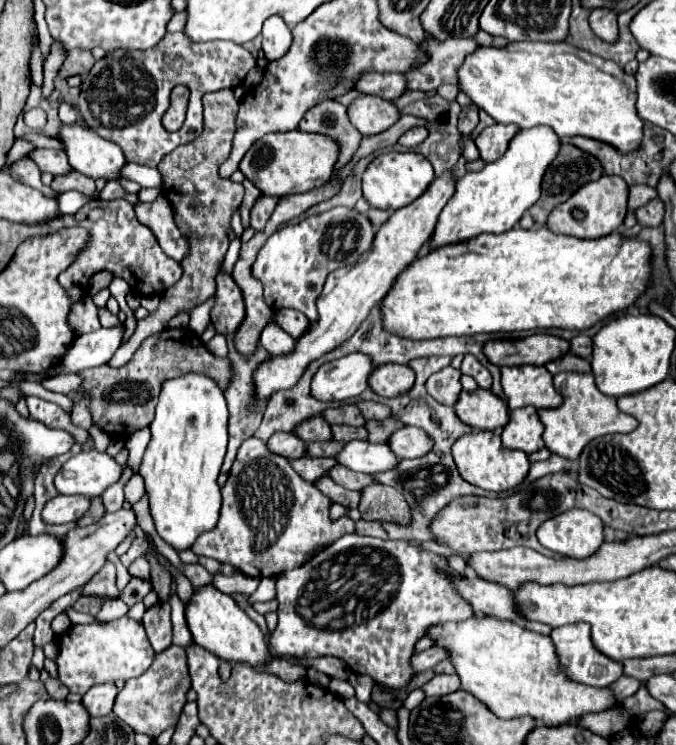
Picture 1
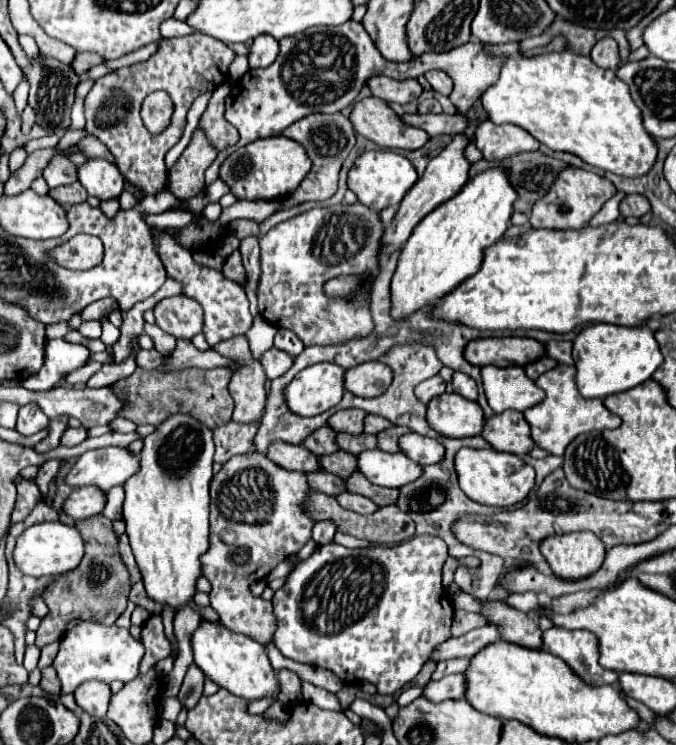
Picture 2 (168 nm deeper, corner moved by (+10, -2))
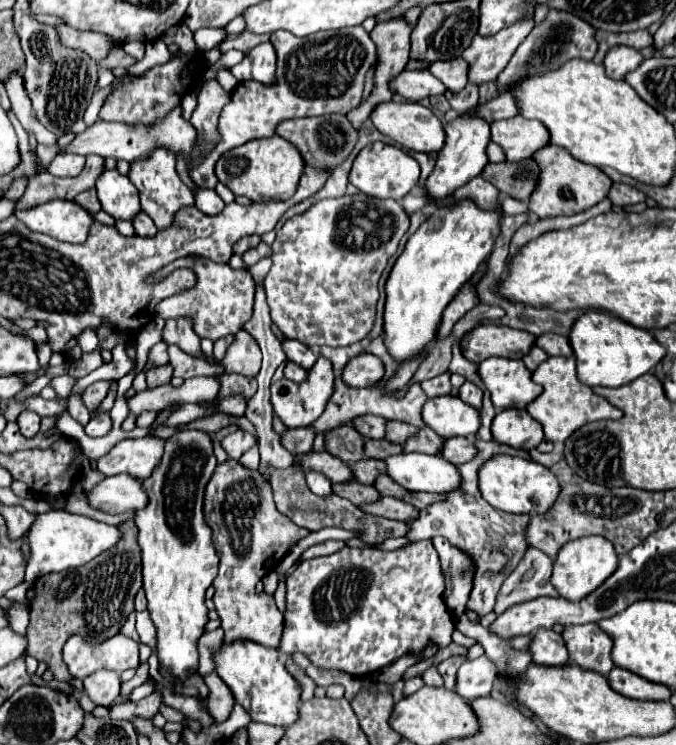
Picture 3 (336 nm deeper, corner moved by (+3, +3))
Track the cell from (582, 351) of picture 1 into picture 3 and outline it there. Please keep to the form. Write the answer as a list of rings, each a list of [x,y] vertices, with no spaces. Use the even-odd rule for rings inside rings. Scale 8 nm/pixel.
[[[545,334],[545,336],[537,336],[535,344],[545,350],[549,356],[573,356],[573,350],[571,350],[571,344],[565,336],[559,336],[559,334]]]

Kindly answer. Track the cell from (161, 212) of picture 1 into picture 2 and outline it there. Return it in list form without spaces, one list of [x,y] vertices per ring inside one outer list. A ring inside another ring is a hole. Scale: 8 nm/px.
[[[152,229],[152,239],[154,239],[154,245],[156,245],[156,253],[162,259],[168,275],[182,281],[184,283],[182,293],[196,299],[202,305],[202,309],[204,309],[204,329],[202,329],[202,333],[204,333],[208,345],[216,345],[216,343],[220,343],[224,339],[230,339],[230,337],[236,337],[236,335],[244,335],[250,329],[252,315],[248,311],[246,293],[240,285],[226,279],[222,275],[222,271],[198,265],[192,259],[192,253],[186,247],[182,247],[172,235],[168,235],[160,229]]]

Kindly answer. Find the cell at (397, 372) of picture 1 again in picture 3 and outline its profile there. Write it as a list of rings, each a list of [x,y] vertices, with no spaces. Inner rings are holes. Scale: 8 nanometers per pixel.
[[[363,352],[361,356],[355,356],[349,360],[349,364],[343,368],[343,382],[351,388],[371,388],[383,378],[385,370],[377,356]]]

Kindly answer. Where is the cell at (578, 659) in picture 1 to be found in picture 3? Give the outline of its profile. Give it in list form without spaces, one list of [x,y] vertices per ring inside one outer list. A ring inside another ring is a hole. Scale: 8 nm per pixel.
[[[597,623],[565,626],[563,630],[565,644],[569,648],[571,664],[577,664],[583,670],[593,670],[603,676],[613,668],[611,648],[613,640],[603,632]]]

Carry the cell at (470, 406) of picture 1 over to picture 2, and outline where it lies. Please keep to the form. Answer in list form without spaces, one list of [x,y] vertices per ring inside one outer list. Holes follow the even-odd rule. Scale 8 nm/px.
[[[442,393],[428,403],[428,423],[432,429],[446,437],[474,437],[480,435],[484,429],[484,413],[476,401],[466,401],[458,397],[458,393]]]

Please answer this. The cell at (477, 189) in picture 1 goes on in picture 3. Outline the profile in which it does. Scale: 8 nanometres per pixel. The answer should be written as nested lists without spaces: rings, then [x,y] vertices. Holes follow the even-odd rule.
[[[461,200],[455,206],[435,210],[435,216],[431,214],[419,226],[419,230],[413,236],[409,236],[405,250],[397,258],[385,282],[387,298],[385,298],[385,310],[383,310],[383,342],[395,362],[413,360],[425,354],[427,346],[435,342],[443,310],[459,292],[459,288],[473,276],[481,260],[485,260],[491,254],[493,244],[499,236],[499,220],[501,220],[499,212],[485,212],[469,200]]]

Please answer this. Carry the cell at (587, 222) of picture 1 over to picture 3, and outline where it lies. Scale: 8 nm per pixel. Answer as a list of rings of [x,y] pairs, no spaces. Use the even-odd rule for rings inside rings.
[[[547,144],[545,148],[539,148],[531,158],[537,160],[537,166],[541,168],[541,176],[529,200],[529,212],[537,214],[539,218],[553,218],[561,214],[571,216],[583,212],[599,204],[611,188],[611,180],[605,172],[601,172],[597,166],[589,166],[575,160],[569,152],[557,148],[555,144]]]

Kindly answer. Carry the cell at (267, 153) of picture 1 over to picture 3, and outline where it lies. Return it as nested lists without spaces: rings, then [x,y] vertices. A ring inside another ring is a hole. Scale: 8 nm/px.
[[[271,136],[271,138],[251,140],[243,146],[225,152],[215,164],[215,176],[235,196],[247,196],[253,202],[287,200],[297,190],[303,164],[305,162],[299,156],[299,150],[291,142],[283,140],[281,136]]]

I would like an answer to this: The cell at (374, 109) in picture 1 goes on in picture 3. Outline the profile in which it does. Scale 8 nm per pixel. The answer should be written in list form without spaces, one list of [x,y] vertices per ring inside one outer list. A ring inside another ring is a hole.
[[[387,102],[387,104],[379,104],[373,114],[371,120],[375,124],[375,128],[389,136],[391,140],[395,140],[397,144],[409,148],[409,150],[417,150],[417,152],[439,152],[445,144],[445,130],[443,124],[439,122],[439,118],[425,106],[421,106],[419,102]]]

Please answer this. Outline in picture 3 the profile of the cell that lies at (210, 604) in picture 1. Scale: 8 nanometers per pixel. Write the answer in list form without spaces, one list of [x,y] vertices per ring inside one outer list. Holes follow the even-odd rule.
[[[251,640],[223,644],[215,656],[215,672],[229,686],[235,702],[247,710],[253,722],[289,728],[299,720],[301,686],[279,662],[279,652],[275,648],[265,648]]]

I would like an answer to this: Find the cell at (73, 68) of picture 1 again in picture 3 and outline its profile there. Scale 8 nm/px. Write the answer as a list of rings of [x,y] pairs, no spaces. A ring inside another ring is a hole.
[[[117,46],[117,48],[113,48],[113,50],[109,52],[109,56],[107,56],[105,60],[99,62],[99,66],[101,66],[101,68],[117,68],[117,66],[129,68],[129,66],[133,66],[135,62],[137,62],[135,58],[131,58],[129,54],[125,54],[125,50],[123,50],[121,46]]]

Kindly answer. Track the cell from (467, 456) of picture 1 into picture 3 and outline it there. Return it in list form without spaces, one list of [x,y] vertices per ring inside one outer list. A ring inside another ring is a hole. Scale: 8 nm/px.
[[[495,456],[489,462],[485,462],[479,470],[479,488],[483,498],[497,510],[509,512],[509,514],[545,514],[549,512],[551,504],[555,504],[561,488],[559,488],[559,480],[557,476],[533,462],[533,460],[525,460],[525,458],[517,458],[517,456]]]

